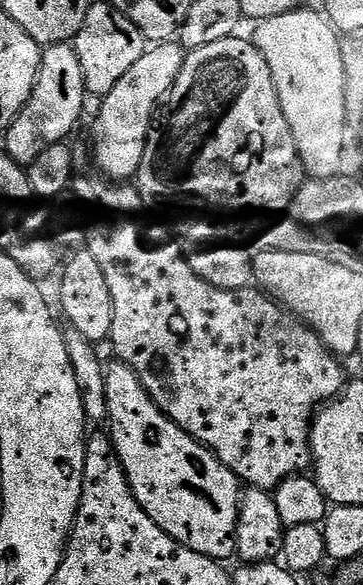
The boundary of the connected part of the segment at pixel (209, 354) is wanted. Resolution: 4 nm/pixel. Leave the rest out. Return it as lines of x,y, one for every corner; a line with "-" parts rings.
78,173
73,179
71,190
79,199
84,213
87,215
87,234
89,230
87,249
91,252
91,256
95,256
95,261
103,271
103,276
107,280
107,289
111,292
111,304
115,304
111,343
113,342
113,350
117,353
116,361
129,366
151,396
153,403
172,422
179,424
179,428
183,428
183,432
191,435
196,442
203,443
246,487
273,492
276,491
279,483
308,471
313,461
313,445
309,442
313,419
318,411
338,397
347,385
345,370
341,367
342,359
338,355
332,354
322,344
321,337
314,330
294,318
288,310
278,306
260,289
220,290
199,280
199,276
195,276
195,272
191,272
189,259
183,250
181,254
180,244
182,245
182,243
164,225
158,224
156,221
148,222
144,218
146,215
143,213
141,193
137,190
136,185
122,184
120,181
110,180
100,173
92,173

